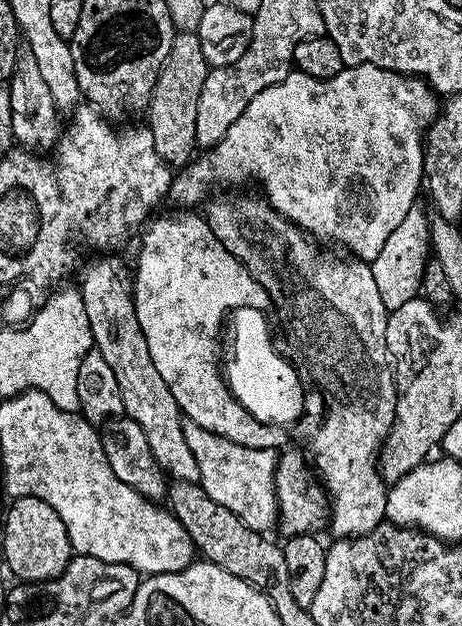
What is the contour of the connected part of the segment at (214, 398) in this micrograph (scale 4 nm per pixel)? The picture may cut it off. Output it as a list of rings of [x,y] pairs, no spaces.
[[[163,216],[160,220],[150,221],[151,229],[143,236],[143,245],[139,248],[139,265],[135,268],[135,313],[141,326],[141,334],[145,334],[145,342],[149,346],[149,358],[153,358],[153,366],[157,366],[157,374],[169,386],[173,398],[177,398],[180,413],[186,419],[197,422],[205,430],[218,436],[229,438],[241,446],[250,448],[278,449],[281,428],[275,424],[262,424],[253,414],[247,412],[245,406],[230,391],[221,367],[221,360],[215,355],[219,352],[219,331],[223,328],[223,315],[229,310],[241,307],[266,309],[269,301],[267,291],[249,274],[249,270],[213,234],[206,219],[199,216]]]

